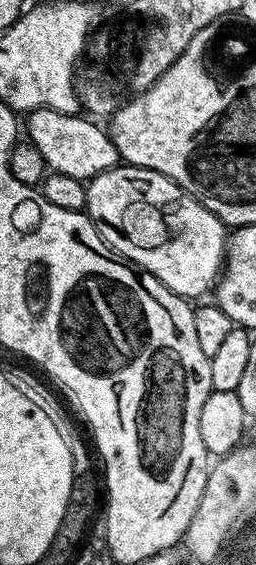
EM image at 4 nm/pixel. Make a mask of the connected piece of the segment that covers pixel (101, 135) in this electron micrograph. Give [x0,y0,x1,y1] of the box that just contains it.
[25,110,120,180]

